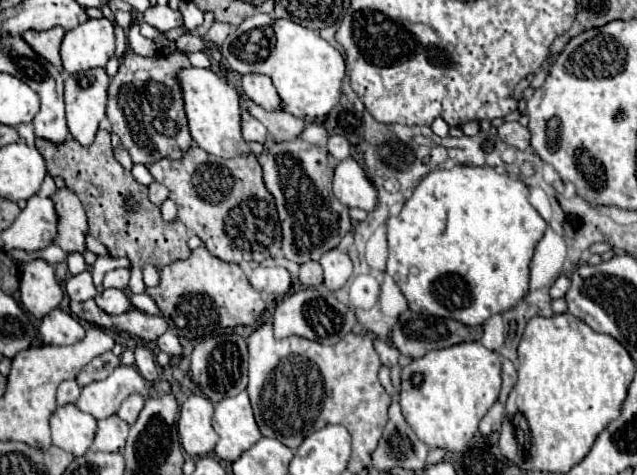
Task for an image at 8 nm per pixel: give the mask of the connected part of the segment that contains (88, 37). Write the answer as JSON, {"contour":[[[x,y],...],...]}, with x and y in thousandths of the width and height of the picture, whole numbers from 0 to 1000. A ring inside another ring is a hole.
{"contour":[[[140,38],[137,46],[108,63],[96,93],[99,143],[108,156],[143,143],[165,143],[177,114],[181,55],[168,38]]]}

